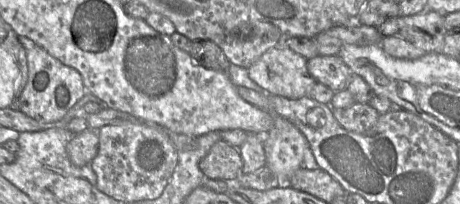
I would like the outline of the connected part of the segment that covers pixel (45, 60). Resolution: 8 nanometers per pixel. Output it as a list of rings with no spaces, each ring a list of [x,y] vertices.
[[[18,37],[27,55],[28,77],[20,95],[20,107],[28,117],[43,123],[60,123],[65,114],[87,91],[81,74],[50,55],[26,37]]]

